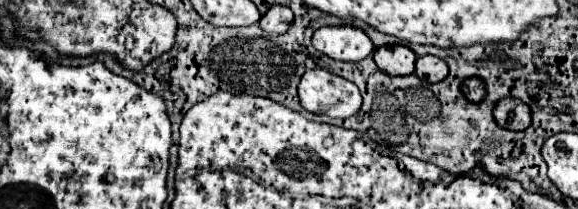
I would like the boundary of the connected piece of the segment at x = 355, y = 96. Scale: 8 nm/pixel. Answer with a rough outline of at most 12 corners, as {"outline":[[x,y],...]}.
{"outline":[[325,69],[299,81],[301,107],[329,117],[361,109],[359,89]]}

